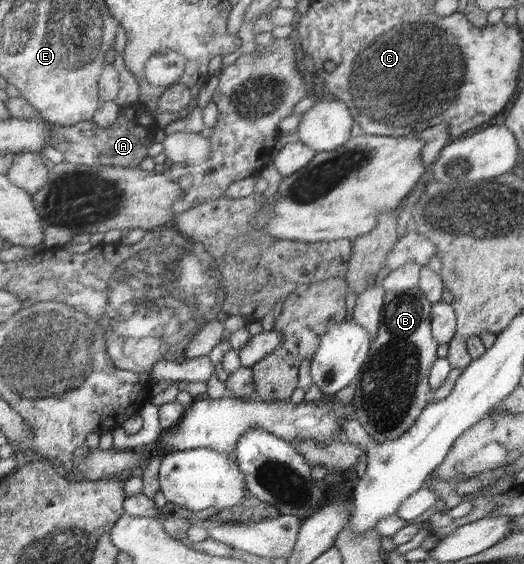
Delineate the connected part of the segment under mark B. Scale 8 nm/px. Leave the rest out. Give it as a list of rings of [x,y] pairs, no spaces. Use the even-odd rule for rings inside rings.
[[[415,286],[389,296],[382,310],[376,338],[372,340],[369,355],[358,374],[360,382],[351,401],[351,417],[360,420],[365,431],[378,442],[403,435],[423,408],[434,400],[428,377],[433,363],[439,358],[437,347],[440,343],[432,334],[431,305]]]

